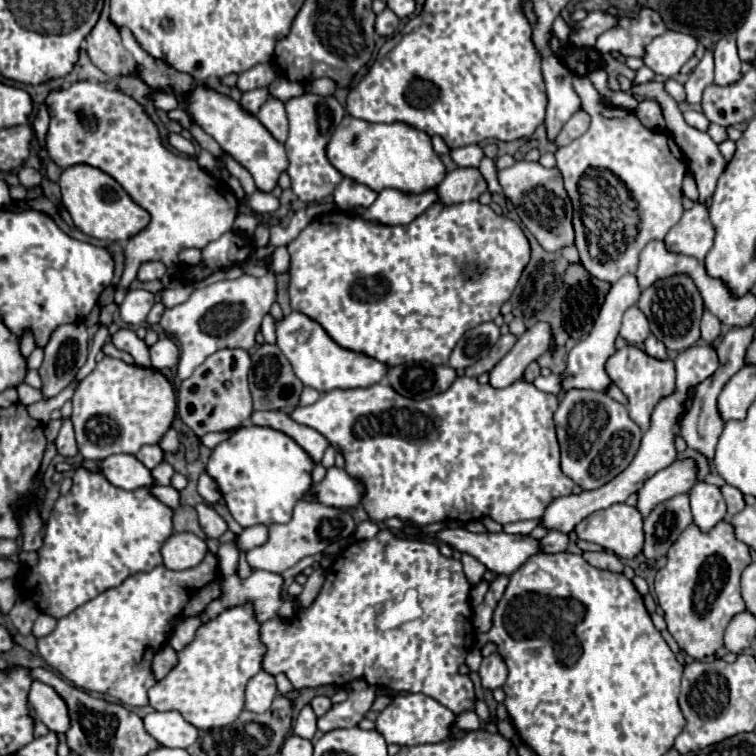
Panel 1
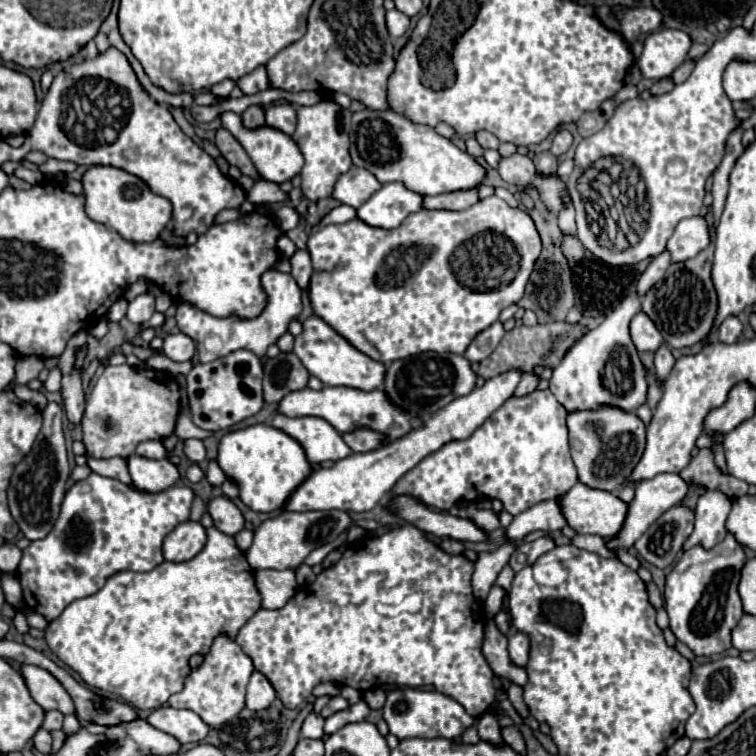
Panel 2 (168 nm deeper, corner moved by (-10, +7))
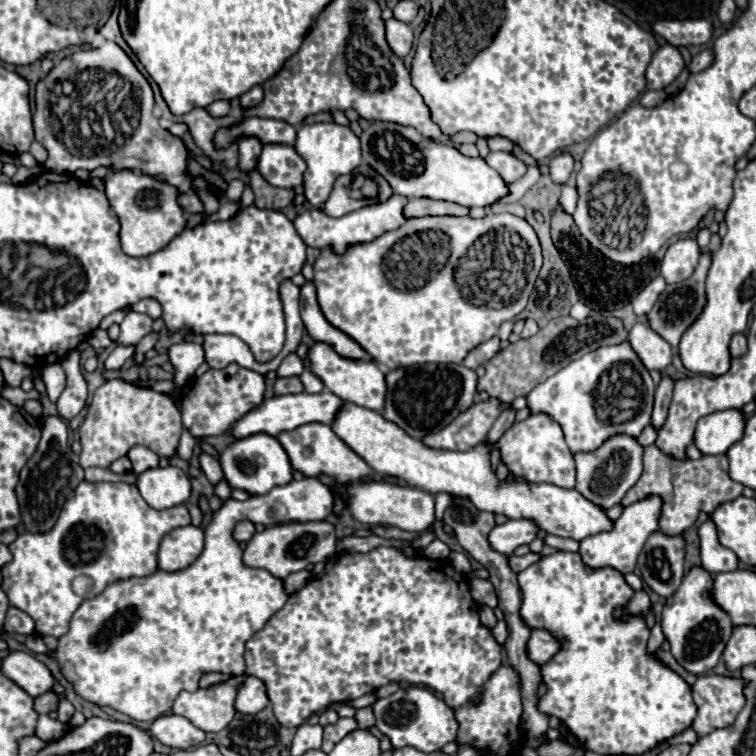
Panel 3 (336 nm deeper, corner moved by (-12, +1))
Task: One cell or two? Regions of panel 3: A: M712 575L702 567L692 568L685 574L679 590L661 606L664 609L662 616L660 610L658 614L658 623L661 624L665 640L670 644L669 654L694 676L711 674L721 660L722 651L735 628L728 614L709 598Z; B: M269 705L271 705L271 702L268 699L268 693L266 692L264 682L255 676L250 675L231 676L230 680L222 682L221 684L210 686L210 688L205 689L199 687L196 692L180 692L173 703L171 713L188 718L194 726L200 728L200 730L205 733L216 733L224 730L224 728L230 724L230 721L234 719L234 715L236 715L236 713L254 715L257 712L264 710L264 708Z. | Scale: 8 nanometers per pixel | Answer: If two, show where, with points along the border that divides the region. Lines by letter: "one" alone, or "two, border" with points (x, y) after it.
A: one
B: two, border (246, 676), (239, 684), (235, 693), (233, 705), (237, 712)

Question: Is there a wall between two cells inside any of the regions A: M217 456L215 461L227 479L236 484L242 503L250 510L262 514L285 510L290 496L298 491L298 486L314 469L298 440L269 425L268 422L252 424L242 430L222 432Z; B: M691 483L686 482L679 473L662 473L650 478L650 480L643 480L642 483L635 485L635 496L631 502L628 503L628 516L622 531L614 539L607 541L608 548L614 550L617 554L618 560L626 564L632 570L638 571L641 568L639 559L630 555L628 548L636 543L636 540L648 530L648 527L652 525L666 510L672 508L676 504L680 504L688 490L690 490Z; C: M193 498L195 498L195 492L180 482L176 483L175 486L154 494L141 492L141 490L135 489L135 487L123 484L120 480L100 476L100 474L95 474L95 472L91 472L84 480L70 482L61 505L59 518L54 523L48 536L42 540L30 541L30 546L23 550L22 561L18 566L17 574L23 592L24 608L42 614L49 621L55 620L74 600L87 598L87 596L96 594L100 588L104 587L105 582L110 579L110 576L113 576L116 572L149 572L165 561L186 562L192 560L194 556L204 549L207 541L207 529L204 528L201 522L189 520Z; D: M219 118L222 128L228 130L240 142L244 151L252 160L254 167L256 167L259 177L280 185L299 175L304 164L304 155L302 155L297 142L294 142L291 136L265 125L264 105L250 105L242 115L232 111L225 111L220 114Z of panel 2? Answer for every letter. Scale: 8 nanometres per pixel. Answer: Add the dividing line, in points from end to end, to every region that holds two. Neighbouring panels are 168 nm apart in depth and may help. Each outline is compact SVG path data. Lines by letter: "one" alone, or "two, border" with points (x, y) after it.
A: one
B: one
C: two, border (188, 518), (186, 521), (178, 523), (163, 538), (161, 551), (165, 560)
D: two, border (241, 115), (241, 120), (247, 127), (253, 128), (264, 125)

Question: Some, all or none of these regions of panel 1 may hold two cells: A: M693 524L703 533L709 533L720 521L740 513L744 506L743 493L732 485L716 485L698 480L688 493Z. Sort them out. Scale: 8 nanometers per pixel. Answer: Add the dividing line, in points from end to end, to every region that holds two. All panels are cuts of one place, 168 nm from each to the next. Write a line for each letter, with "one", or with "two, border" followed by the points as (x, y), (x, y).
A: two, border (719, 487), (724, 501), (729, 515)

